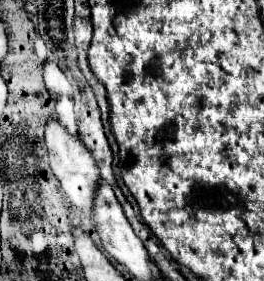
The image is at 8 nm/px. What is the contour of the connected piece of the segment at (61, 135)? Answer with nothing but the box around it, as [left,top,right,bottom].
[45,121,99,217]

